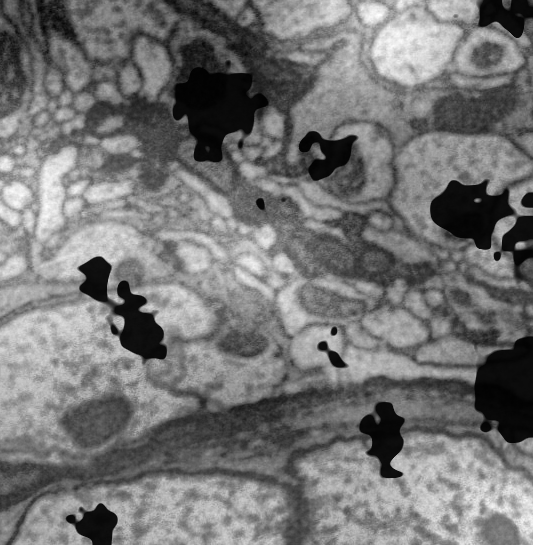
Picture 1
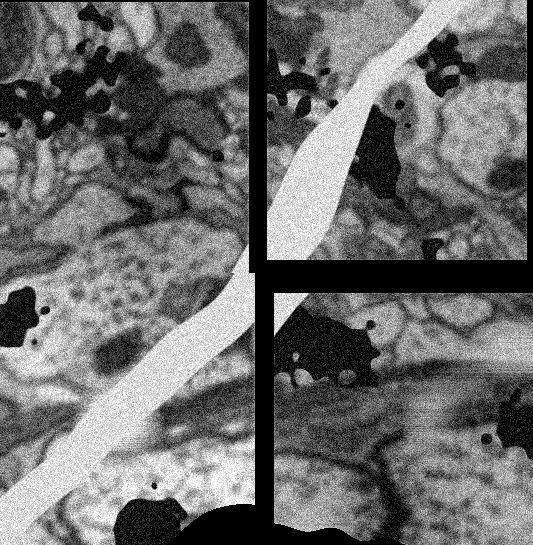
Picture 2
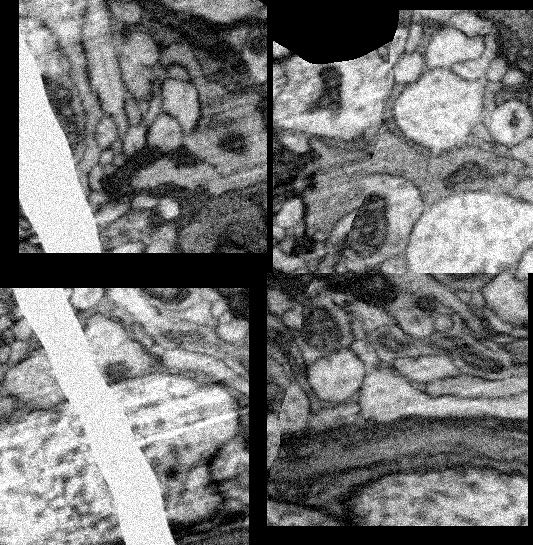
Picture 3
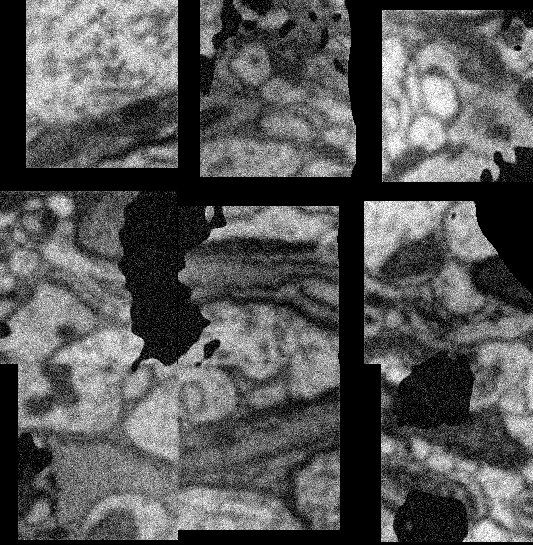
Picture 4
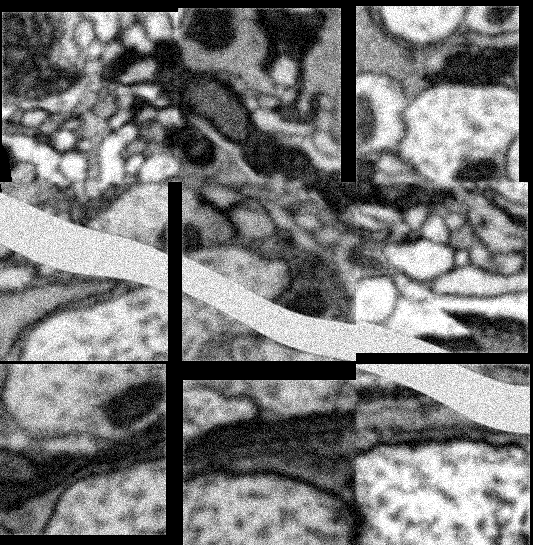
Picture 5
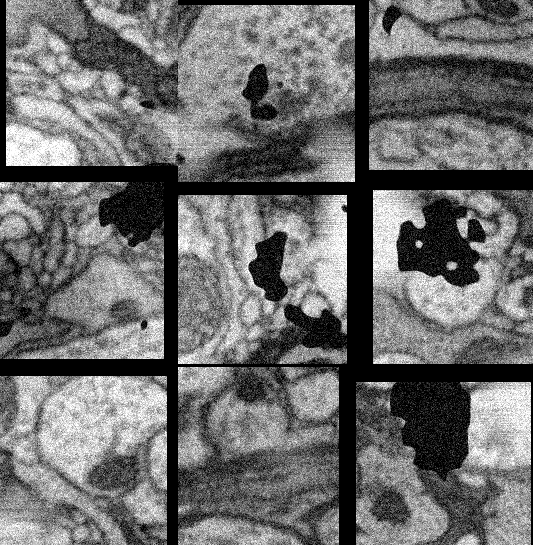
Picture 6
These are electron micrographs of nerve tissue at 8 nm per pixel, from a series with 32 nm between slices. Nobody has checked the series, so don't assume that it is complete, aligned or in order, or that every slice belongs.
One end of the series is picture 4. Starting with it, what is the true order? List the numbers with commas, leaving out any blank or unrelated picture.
4, 3, 6, 2, 5, 1

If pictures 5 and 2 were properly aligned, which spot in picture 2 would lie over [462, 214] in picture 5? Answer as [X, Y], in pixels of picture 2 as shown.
[486, 233]

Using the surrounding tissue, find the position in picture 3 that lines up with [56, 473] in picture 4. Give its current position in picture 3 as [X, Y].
[311, 179]

